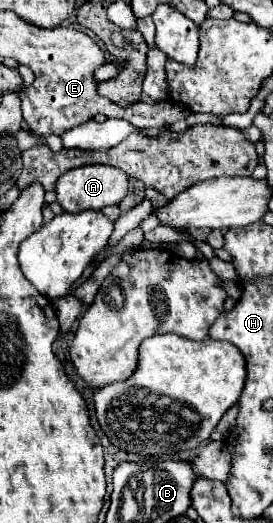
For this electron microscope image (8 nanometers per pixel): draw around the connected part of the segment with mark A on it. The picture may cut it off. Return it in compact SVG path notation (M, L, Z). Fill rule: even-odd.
M81 166L81 168L75 168L75 170L69 170L65 174L59 176L57 180L57 202L61 204L61 208L65 212L79 212L79 210L87 210L87 208L93 208L93 210L101 210L105 206L111 206L111 204L119 204L125 194L127 194L127 176L125 172L113 168L113 166Z

